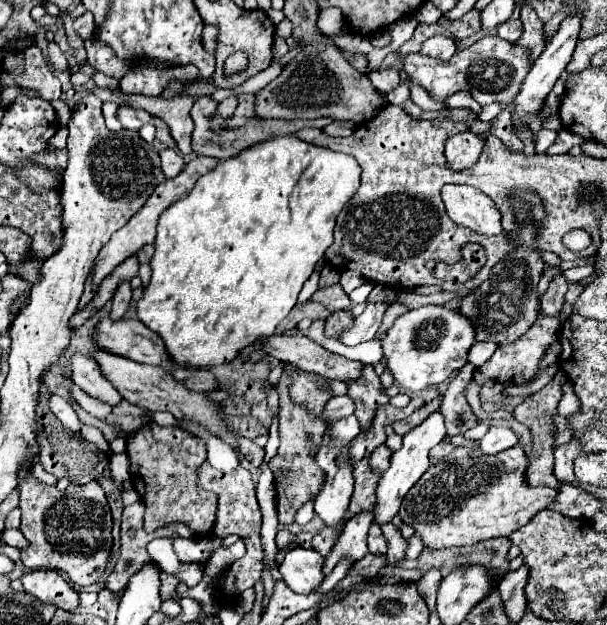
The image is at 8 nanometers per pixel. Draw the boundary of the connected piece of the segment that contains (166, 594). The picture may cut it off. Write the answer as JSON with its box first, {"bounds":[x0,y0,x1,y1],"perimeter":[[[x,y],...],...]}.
{"bounds":[160,570,182,600],"perimeter":[[[160,570],[160,598],[162,598],[162,600],[170,600],[170,598],[180,600],[180,596],[178,596],[178,592],[176,592],[176,588],[178,588],[180,582],[182,582],[182,580],[180,580],[178,576]]]}

